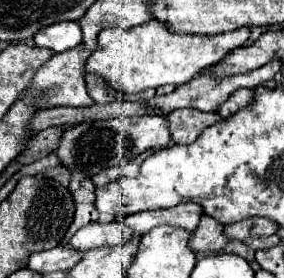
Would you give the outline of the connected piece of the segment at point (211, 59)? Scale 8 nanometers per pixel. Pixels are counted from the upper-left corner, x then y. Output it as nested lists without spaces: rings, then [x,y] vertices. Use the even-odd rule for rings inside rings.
[[[150,21],[134,29],[108,27],[98,35],[98,49],[88,57],[86,71],[102,75],[108,85],[124,93],[142,93],[160,85],[182,85],[196,77],[202,69],[222,61],[226,53],[242,47],[250,37],[250,27],[242,27],[222,35],[190,35],[172,31],[166,23]]]

